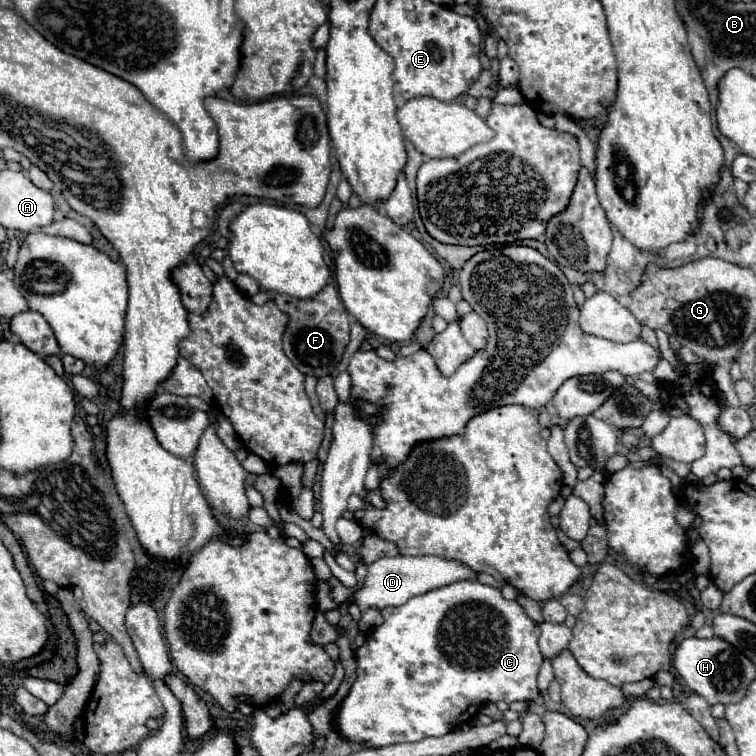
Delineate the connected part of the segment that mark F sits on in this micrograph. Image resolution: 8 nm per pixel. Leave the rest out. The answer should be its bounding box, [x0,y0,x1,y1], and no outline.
[275,283,349,379]

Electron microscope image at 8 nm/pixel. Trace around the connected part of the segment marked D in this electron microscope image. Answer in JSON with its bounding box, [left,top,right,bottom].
[355,555,477,611]

